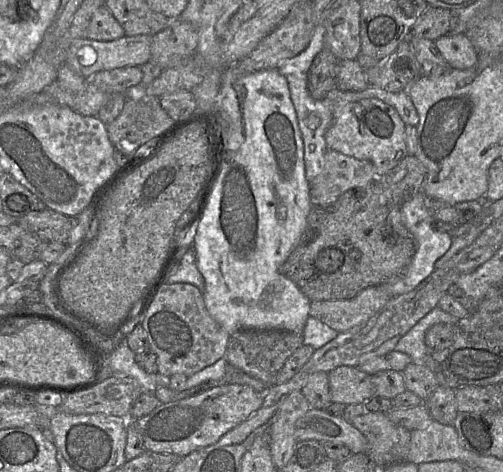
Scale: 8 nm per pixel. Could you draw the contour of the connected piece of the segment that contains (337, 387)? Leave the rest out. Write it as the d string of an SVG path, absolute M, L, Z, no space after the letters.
M340 366L329 372L329 390L333 403L365 403L373 396L371 376L358 367Z

